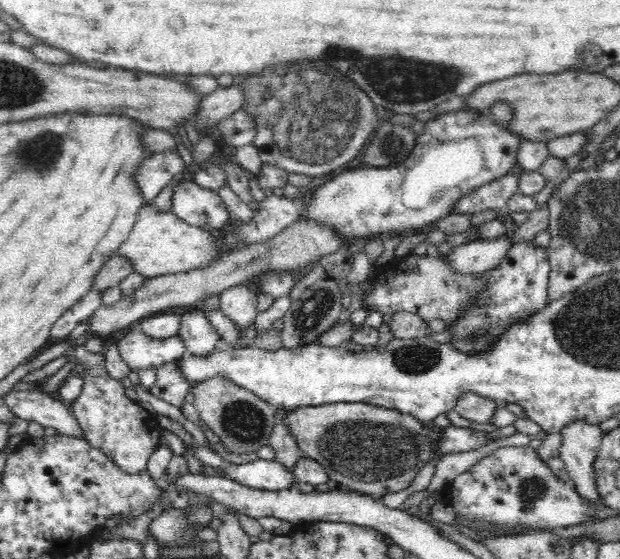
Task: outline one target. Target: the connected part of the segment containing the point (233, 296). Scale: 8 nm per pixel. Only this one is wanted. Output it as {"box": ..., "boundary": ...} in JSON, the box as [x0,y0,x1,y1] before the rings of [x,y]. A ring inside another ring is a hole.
{"box":[219,284,259,329],"boundary":[[[250,284],[243,286],[235,286],[228,290],[222,291],[219,294],[220,309],[239,327],[239,329],[246,329],[250,327],[252,323],[255,323],[255,319],[259,314],[256,303],[258,303],[258,290]]]}

